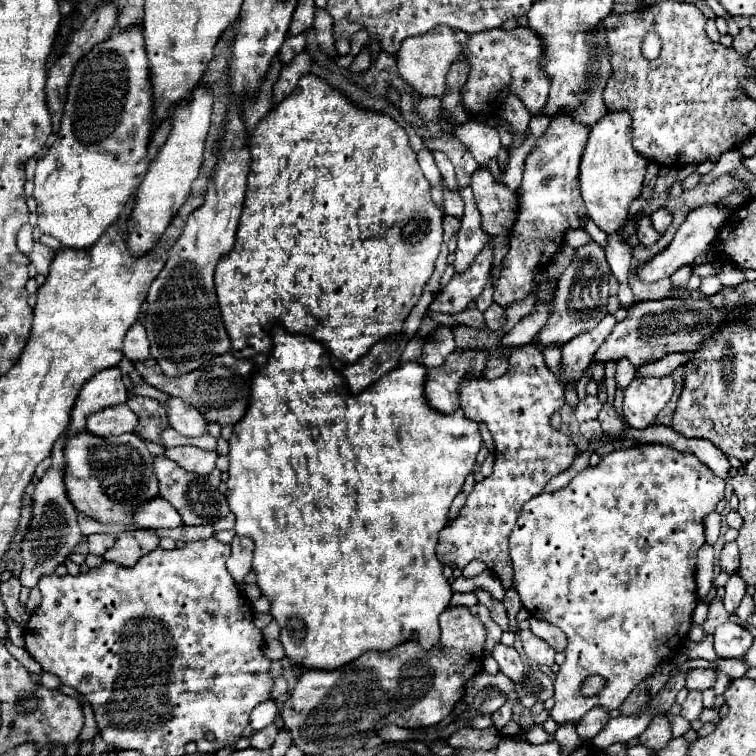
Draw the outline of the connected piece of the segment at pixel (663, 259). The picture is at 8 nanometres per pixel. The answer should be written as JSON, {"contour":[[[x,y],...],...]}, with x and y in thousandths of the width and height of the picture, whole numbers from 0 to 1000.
{"contour":[[[975,251],[975,254],[964,257],[962,262],[956,262],[956,265],[948,267],[948,270],[933,270],[933,272],[919,275],[917,280],[911,280],[909,288],[906,288],[906,294],[903,294],[903,296],[898,299],[898,304],[893,307],[893,315],[888,317],[888,323],[885,323],[880,331],[874,331],[869,339],[864,339],[861,344],[856,344],[856,347],[851,347],[851,349],[845,349],[845,352],[840,354],[843,370],[851,373],[851,376],[866,376],[866,373],[872,373],[872,370],[885,368],[888,362],[893,362],[901,352],[917,349],[919,341],[922,341],[925,336],[930,336],[930,333],[938,328],[938,323],[946,317],[946,312],[948,312],[948,307],[951,307],[951,302],[954,302],[954,296],[956,296],[956,275],[983,272],[988,257],[991,257],[991,251]]]}

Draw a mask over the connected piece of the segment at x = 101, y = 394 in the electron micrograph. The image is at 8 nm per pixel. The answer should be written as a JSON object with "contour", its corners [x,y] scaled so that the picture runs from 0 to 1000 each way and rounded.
{"contour":[[[147,484],[136,492],[128,492],[120,503],[115,503],[115,508],[110,508],[97,537],[94,561],[89,571],[112,569],[112,553],[120,545],[160,532],[168,532],[168,513],[163,508],[163,492],[157,489],[157,484]]]}

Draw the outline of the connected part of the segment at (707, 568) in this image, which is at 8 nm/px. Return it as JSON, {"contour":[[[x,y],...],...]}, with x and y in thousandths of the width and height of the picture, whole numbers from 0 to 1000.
{"contour":[[[933,717],[925,728],[922,735],[922,778],[925,778],[925,791],[930,791],[943,772],[943,743],[946,743],[946,728],[938,717]]]}

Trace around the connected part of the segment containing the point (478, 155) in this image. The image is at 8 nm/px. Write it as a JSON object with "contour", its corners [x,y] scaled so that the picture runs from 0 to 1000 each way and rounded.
{"contour":[[[623,159],[615,164],[604,164],[597,169],[597,175],[615,190],[615,196],[626,204],[634,220],[642,220],[644,214],[657,212],[660,198],[665,196],[657,172],[639,161]]]}

